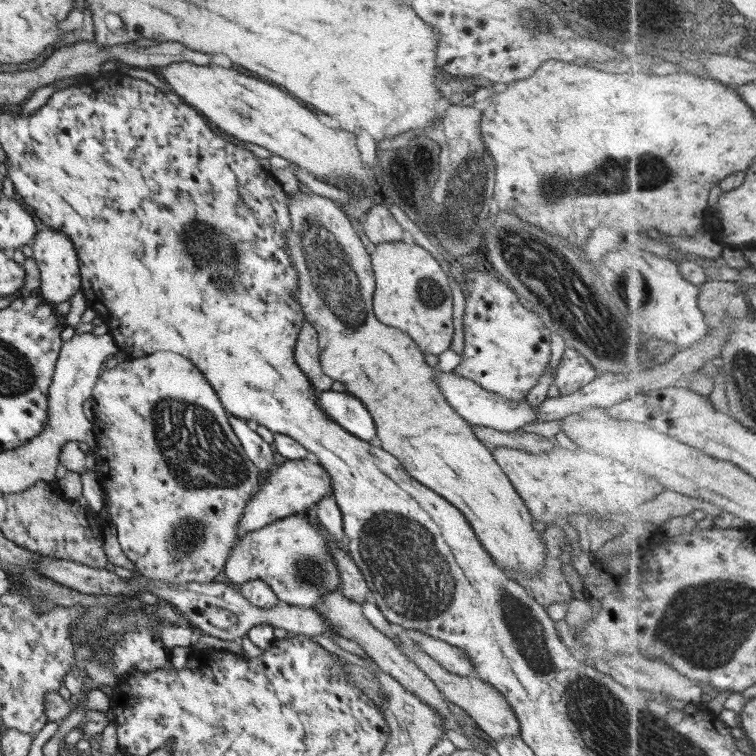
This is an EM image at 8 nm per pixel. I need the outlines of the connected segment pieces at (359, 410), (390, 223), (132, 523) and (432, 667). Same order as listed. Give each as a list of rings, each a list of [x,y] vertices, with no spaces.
[[[332,389],[318,395],[319,407],[342,428],[360,440],[370,441],[377,436],[377,430],[366,405],[348,392]]]
[[[383,200],[373,204],[361,220],[365,236],[372,244],[402,241],[404,232]]]
[[[152,352],[148,356],[128,358],[118,363],[114,369],[104,371],[94,385],[91,401],[95,414],[95,420],[92,422],[95,436],[94,448],[92,448],[95,457],[95,473],[105,494],[107,522],[112,522],[116,526],[118,542],[124,554],[135,564],[141,576],[153,582],[162,580],[168,584],[184,587],[190,582],[212,582],[225,569],[225,562],[231,548],[237,543],[241,514],[258,487],[259,470],[245,453],[231,427],[229,415],[209,380],[206,380],[197,366],[182,355],[175,352]]]
[[[399,629],[399,631],[396,631],[396,637],[401,643],[401,647],[398,647],[398,649],[420,670],[426,673],[426,677],[432,680],[432,683],[443,694],[443,698],[448,704],[456,704],[462,710],[465,710],[492,740],[498,742],[506,737],[520,738],[518,717],[514,714],[504,695],[496,687],[492,687],[490,683],[482,682],[480,679],[462,677],[444,670],[436,660],[432,660],[428,653],[425,653],[408,637],[406,631]]]

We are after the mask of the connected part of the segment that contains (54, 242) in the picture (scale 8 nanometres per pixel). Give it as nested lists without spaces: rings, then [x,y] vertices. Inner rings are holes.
[[[39,227],[32,240],[34,261],[40,269],[40,296],[51,304],[58,304],[68,301],[76,292],[81,289],[81,269],[78,263],[78,253],[74,251],[73,241],[65,232]]]

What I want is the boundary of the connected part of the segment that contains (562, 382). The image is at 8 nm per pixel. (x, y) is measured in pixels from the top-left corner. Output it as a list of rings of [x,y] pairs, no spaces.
[[[566,348],[559,361],[554,384],[560,390],[560,396],[568,396],[592,382],[597,373],[583,354],[572,348]]]

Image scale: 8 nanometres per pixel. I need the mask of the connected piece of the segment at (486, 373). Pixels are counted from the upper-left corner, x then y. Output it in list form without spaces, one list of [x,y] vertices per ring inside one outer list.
[[[484,268],[482,271],[478,269],[466,270],[464,272],[465,280],[465,306],[463,315],[463,327],[464,327],[464,351],[461,357],[460,364],[454,368],[453,373],[461,376],[462,378],[467,378],[468,380],[474,381],[479,384],[484,390],[488,392],[495,392],[499,396],[504,397],[504,399],[512,401],[520,401],[528,397],[528,393],[539,383],[539,378],[547,370],[549,366],[549,360],[551,356],[550,352],[550,334],[551,330],[542,322],[542,319],[536,312],[531,311],[524,302],[519,298],[519,296],[508,286],[505,282],[500,280],[487,271]]]

